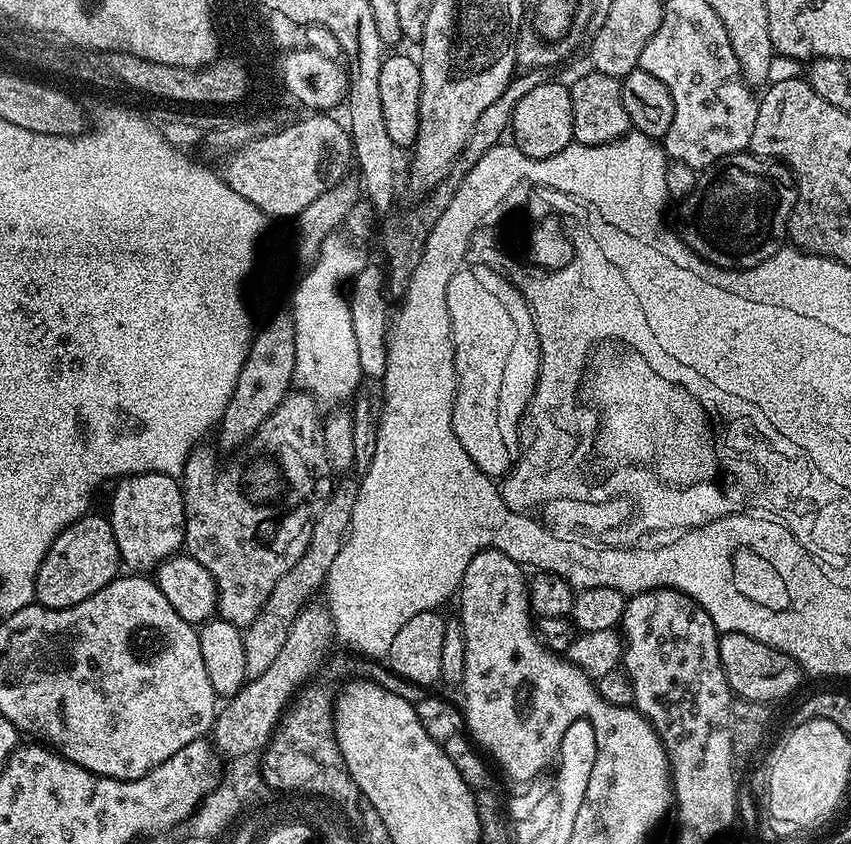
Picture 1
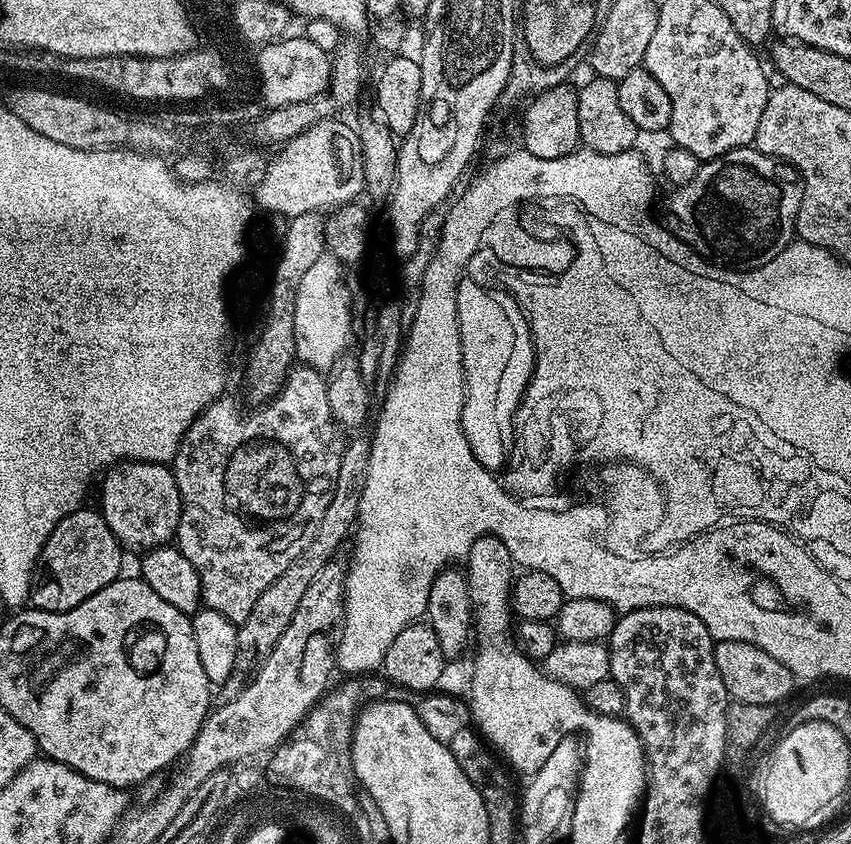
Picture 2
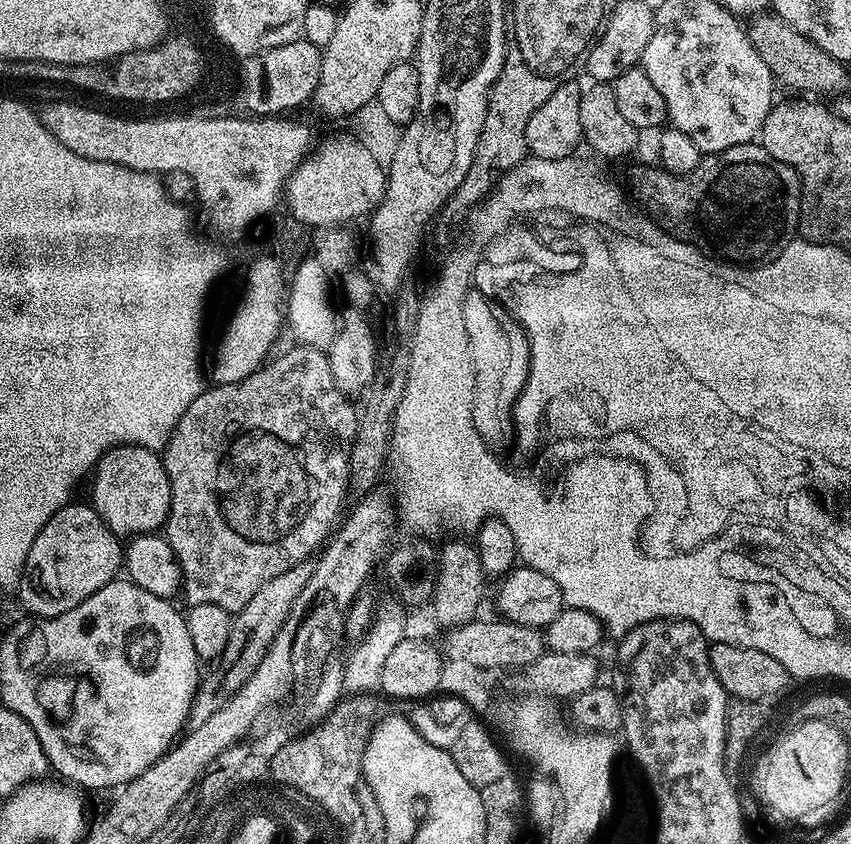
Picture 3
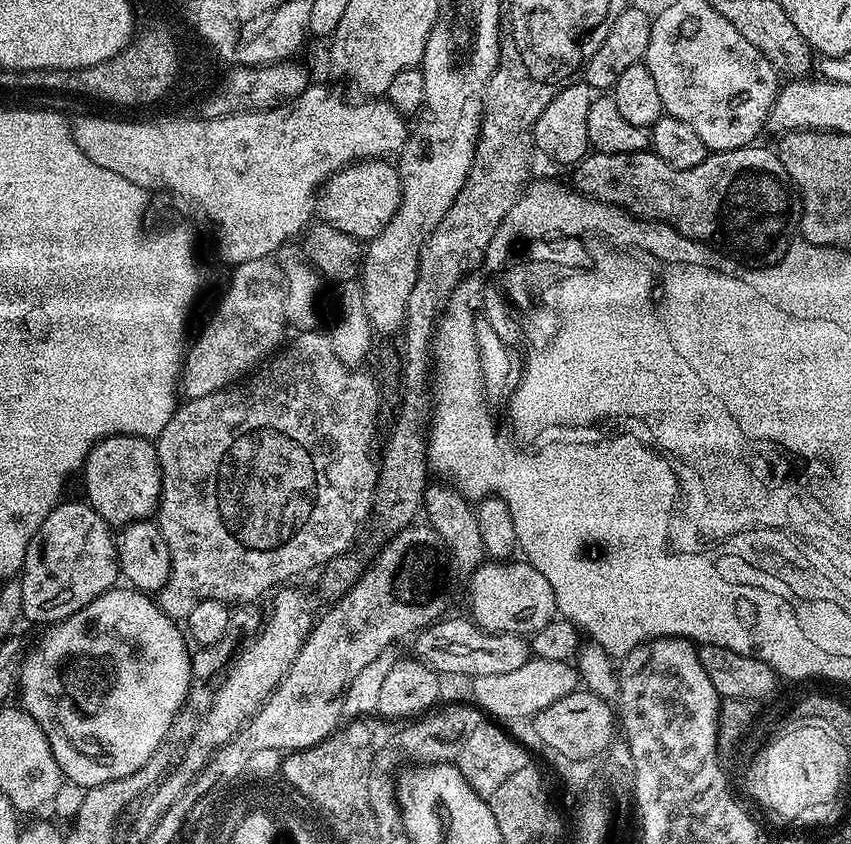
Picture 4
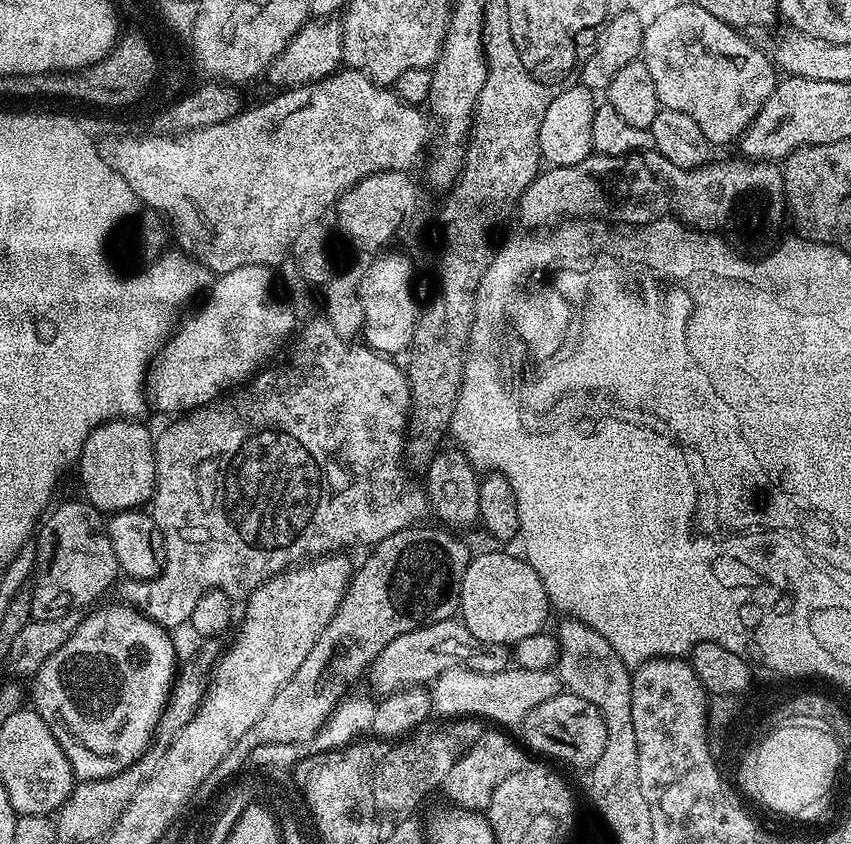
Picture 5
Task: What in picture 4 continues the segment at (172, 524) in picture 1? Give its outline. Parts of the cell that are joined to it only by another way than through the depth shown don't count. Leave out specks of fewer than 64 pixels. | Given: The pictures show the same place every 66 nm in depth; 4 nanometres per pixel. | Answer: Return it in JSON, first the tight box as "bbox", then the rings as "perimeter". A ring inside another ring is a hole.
{"bbox":[82,434,162,526],"perimeter":[[[118,434],[92,445],[82,477],[87,503],[110,526],[123,526],[157,515],[162,494],[162,470],[156,445],[147,436]]]}

